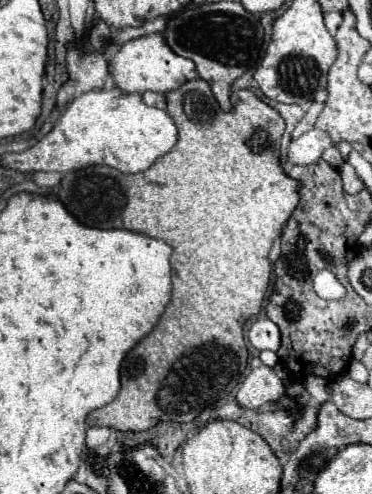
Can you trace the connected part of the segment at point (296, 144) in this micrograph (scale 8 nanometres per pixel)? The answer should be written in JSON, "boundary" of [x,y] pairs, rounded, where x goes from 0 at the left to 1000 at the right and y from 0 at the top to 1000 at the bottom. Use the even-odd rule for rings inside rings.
{"boundary":[[[833,261],[823,269],[812,269],[801,281],[790,281],[780,289],[780,302],[774,302],[774,326],[780,330],[796,330],[796,334],[833,334],[833,330],[849,330],[871,302],[882,302],[892,294],[892,281],[876,265],[866,261]]]}

